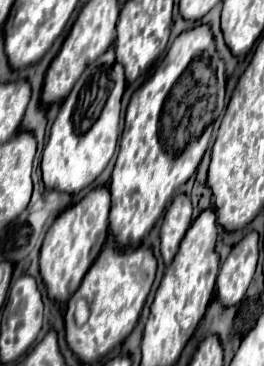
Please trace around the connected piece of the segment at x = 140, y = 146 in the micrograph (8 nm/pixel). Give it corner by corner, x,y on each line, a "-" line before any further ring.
196,26
192,30
182,32
174,44
170,46
166,58
162,60
162,64
156,68
154,76
140,86
132,100
130,106
126,110
126,124
124,124
124,132
120,138
120,152
118,152
118,160
112,172
112,180
110,180
110,194
112,194
112,208
110,208
110,232
114,234
114,240
118,242
118,246
122,248
138,248
142,238
154,228
154,224
158,222
158,218
162,216
166,204
172,200
174,192
186,184
190,180
190,176
196,172
210,136
200,136
196,140
192,140
186,150
176,152
174,148
174,138
162,138
162,134
158,134
158,128
162,126
162,116
166,110
166,98
172,90
172,86
176,86
182,78
188,78
194,74
194,70
190,68
190,62
194,58
198,58
204,50
208,50
208,46
214,42
210,26

